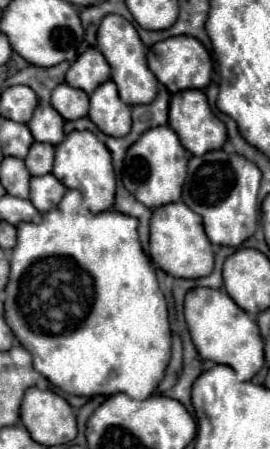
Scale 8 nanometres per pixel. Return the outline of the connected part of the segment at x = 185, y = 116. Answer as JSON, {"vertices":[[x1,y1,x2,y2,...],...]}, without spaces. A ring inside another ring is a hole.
{"vertices":[[185,90,185,92,173,94,171,106,169,106,169,126,177,132,181,144,185,144,185,148,193,156,203,156,205,152,219,150,227,140,227,128,209,108,209,102,203,90]]}

